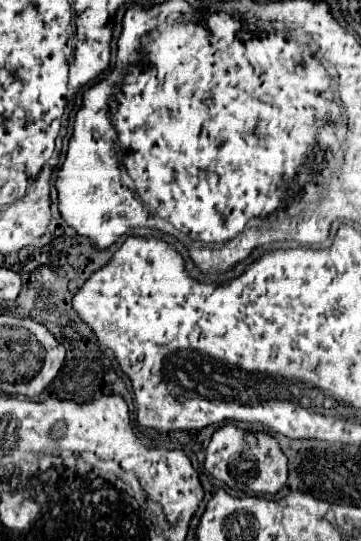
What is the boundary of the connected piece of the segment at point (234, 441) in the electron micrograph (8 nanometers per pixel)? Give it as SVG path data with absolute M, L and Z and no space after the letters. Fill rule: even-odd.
M226 424L212 434L212 440L206 448L204 468L210 476L218 478L240 496L278 494L288 480L288 460L278 442L268 434L246 432L232 424Z

